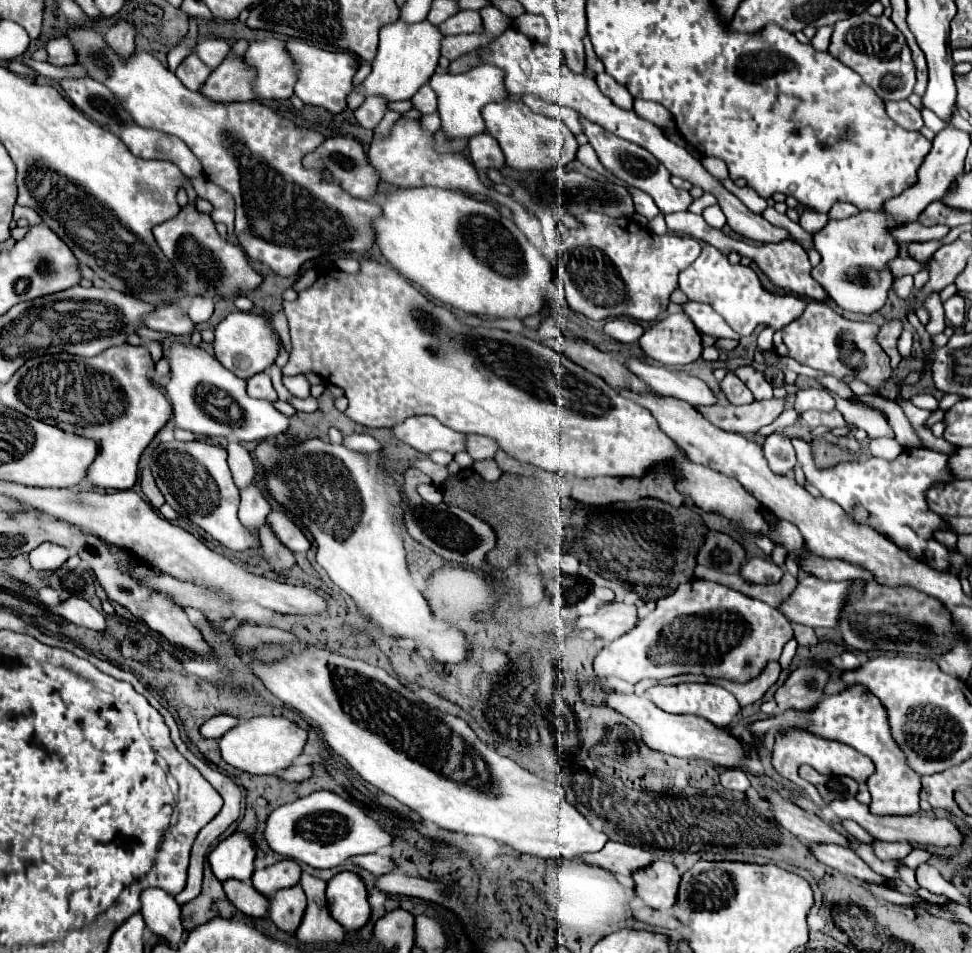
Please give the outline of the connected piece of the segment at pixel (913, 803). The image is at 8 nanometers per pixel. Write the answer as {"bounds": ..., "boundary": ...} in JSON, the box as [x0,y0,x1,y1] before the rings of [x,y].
{"bounds":[747,685,921,815],"boundary":[[[851,685],[845,687],[843,691],[825,697],[811,713],[797,713],[797,711],[787,711],[777,717],[769,717],[765,721],[757,721],[747,727],[747,731],[753,737],[761,737],[777,731],[783,731],[787,727],[803,727],[815,735],[821,735],[825,739],[833,739],[839,743],[847,743],[853,749],[857,749],[863,755],[869,755],[875,773],[869,777],[869,791],[871,791],[871,813],[875,815],[913,815],[919,811],[919,793],[921,793],[921,775],[913,773],[913,769],[905,763],[907,755],[897,747],[897,741],[893,739],[889,731],[889,719],[883,703],[867,691],[861,685]]]}

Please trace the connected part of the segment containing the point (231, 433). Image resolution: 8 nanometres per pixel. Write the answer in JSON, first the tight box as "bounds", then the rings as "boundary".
{"bounds":[165,343,289,441],"boundary":[[[173,343],[171,351],[165,353],[165,357],[169,359],[169,365],[171,365],[171,371],[169,371],[169,377],[165,383],[165,391],[167,391],[169,401],[173,403],[173,417],[177,421],[175,423],[177,429],[193,431],[195,435],[205,435],[205,437],[223,435],[227,439],[237,439],[237,441],[263,441],[263,439],[271,439],[279,433],[285,433],[289,429],[287,415],[277,411],[271,401],[249,397],[245,391],[247,381],[233,375],[229,369],[221,367],[221,363],[217,363],[217,359],[213,355],[205,353],[203,349]]]}

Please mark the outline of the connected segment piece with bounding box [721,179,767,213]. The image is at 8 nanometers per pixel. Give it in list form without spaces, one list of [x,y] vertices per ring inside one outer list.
[[[731,179],[721,181],[735,197],[739,197],[749,209],[753,209],[755,213],[763,213],[767,209],[767,199],[763,199],[761,195],[757,195],[757,191],[753,191],[751,187],[737,187]]]

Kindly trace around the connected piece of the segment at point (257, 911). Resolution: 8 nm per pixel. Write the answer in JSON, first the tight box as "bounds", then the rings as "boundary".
{"bounds":[223,879,269,917],"boundary":[[[227,879],[223,889],[229,901],[249,917],[263,917],[269,911],[269,899],[261,895],[253,883],[241,883],[239,879]]]}

